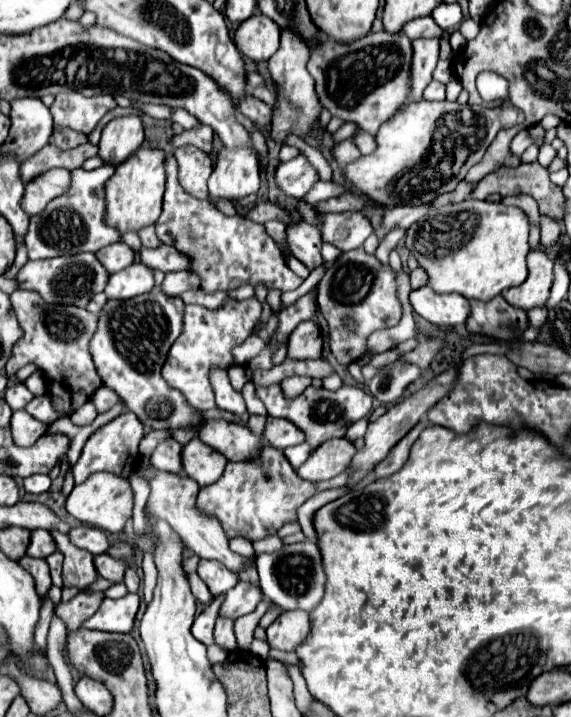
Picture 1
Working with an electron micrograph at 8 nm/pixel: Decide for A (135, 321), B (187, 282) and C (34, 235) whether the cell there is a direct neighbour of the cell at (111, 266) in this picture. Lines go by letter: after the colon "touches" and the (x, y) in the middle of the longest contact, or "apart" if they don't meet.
A: apart
B: apart
C: touches (108, 245)

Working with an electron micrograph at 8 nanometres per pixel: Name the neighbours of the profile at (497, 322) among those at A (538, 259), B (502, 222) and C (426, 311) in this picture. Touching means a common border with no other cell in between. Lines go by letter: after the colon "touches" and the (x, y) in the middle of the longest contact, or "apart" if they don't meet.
A: touches (511, 303)
B: touches (485, 300)
C: touches (468, 313)

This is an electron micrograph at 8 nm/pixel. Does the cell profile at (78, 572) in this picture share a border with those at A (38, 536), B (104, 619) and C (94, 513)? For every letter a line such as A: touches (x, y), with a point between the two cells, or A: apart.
A: touches (53, 539)
B: apart
C: apart

